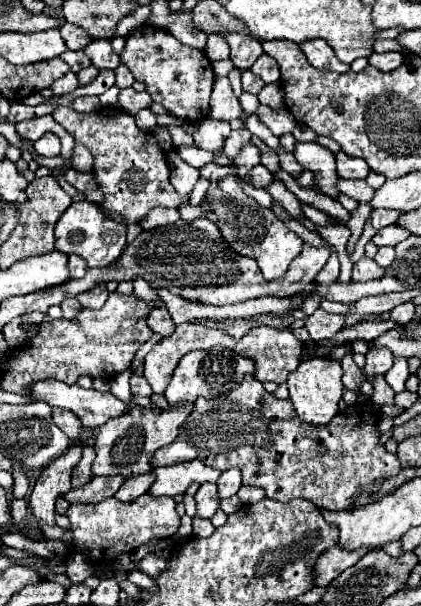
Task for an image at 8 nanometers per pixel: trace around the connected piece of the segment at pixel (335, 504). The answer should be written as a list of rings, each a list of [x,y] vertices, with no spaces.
[[[246,375],[244,381],[226,395],[220,395],[216,399],[200,397],[194,403],[194,411],[190,413],[188,421],[182,425],[176,443],[170,443],[168,447],[156,451],[156,455],[152,457],[152,467],[164,467],[192,459],[200,459],[206,465],[218,467],[220,471],[240,467],[242,483],[264,489],[266,497],[278,499],[282,503],[300,497],[328,511],[346,509],[352,507],[352,499],[356,499],[360,491],[366,491],[368,483],[376,483],[376,479],[390,479],[392,475],[398,475],[402,471],[396,455],[388,453],[384,449],[384,443],[380,443],[378,419],[380,413],[372,401],[358,401],[356,405],[346,407],[344,411],[334,415],[328,425],[312,427],[310,423],[300,423],[300,419],[296,419],[296,411],[292,411],[292,403],[288,399],[276,399],[262,387],[262,383],[254,375]]]

